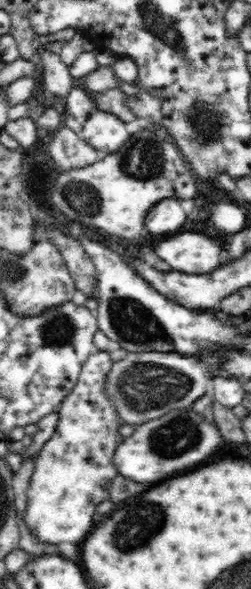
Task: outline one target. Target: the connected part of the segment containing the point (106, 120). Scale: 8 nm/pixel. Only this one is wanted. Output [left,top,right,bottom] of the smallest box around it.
[79,108,130,154]

